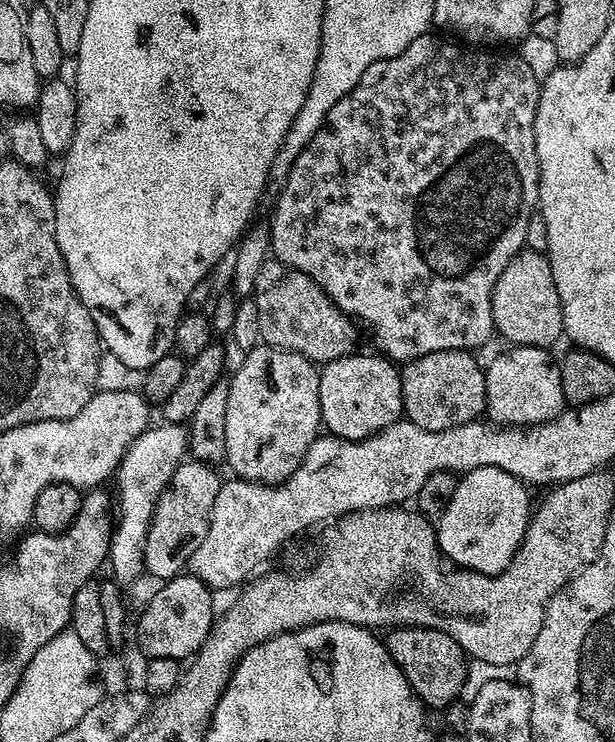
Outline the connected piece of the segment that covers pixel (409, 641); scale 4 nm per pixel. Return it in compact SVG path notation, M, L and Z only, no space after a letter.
M394 628L387 633L386 643L390 658L398 662L398 668L402 674L406 674L406 682L410 682L414 694L425 709L444 710L457 703L456 695L464 688L466 657L450 634L429 628Z

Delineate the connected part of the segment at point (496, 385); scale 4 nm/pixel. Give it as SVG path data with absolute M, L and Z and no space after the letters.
M512 346L486 364L486 416L497 426L545 424L565 411L560 365L547 348Z

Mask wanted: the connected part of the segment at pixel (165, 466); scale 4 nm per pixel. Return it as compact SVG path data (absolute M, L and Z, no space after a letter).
M160 422L160 425L149 426L144 433L128 448L128 453L122 458L120 467L114 473L114 527L112 529L112 545L108 551L108 560L112 564L111 575L115 577L121 585L132 584L141 575L145 575L144 551L146 550L146 538L150 530L150 522L154 518L154 512L166 486L178 470L180 464L183 464L190 452L190 432L187 427Z

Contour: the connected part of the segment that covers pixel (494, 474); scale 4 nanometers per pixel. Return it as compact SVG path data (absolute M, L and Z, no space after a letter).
M476 467L457 481L450 504L438 518L437 544L457 567L496 576L509 566L525 538L532 501L523 481L500 467Z

